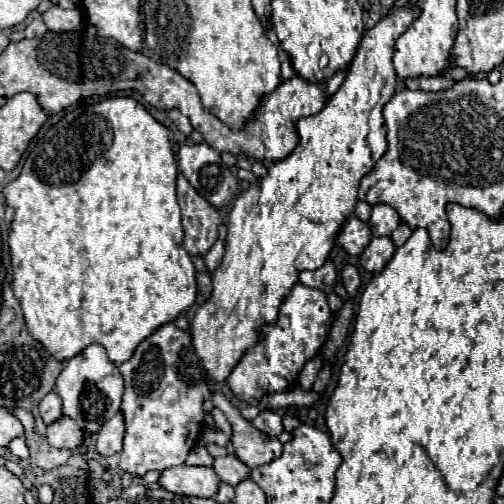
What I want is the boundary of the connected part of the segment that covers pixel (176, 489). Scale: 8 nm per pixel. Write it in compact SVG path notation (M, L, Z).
M176 466L162 470L158 486L182 496L200 496L212 498L218 492L220 480L216 472L208 466Z

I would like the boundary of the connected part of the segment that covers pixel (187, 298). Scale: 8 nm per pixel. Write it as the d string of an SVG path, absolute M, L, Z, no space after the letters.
M108 98L94 104L80 104L64 114L64 118L50 126L48 132L34 144L30 150L20 176L4 188L6 204L14 208L14 220L10 226L10 262L12 262L12 290L18 298L28 332L34 340L38 340L56 360L64 362L80 354L90 344L100 344L106 348L110 362L122 364L126 362L136 346L148 338L154 330L164 324L176 320L176 316L188 310L196 298L196 272L188 252L182 246L182 222L180 222L180 206L176 202L176 160L170 146L170 130L156 122L136 100L132 98Z

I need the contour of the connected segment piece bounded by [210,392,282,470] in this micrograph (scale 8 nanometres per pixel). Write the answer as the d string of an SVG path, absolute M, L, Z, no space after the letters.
M212 392L210 396L212 404L216 408L220 408L228 422L232 424L232 448L234 448L234 456L244 462L250 470L272 462L274 458L278 458L282 444L278 438L272 438L268 434L262 434L260 430L256 430L248 420L244 420L238 412L236 406L230 404L230 400L222 394L222 392Z

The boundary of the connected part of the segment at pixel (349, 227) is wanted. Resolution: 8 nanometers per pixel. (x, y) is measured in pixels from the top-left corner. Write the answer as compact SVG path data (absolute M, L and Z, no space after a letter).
M350 216L344 226L340 228L338 232L338 238L336 242L350 254L350 256L358 256L370 242L372 234L370 234L370 228L368 224L360 222L356 216Z

